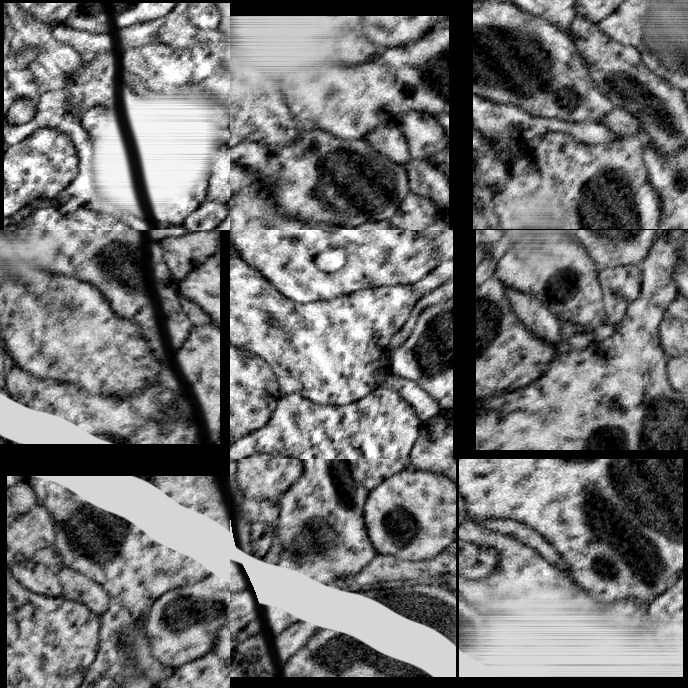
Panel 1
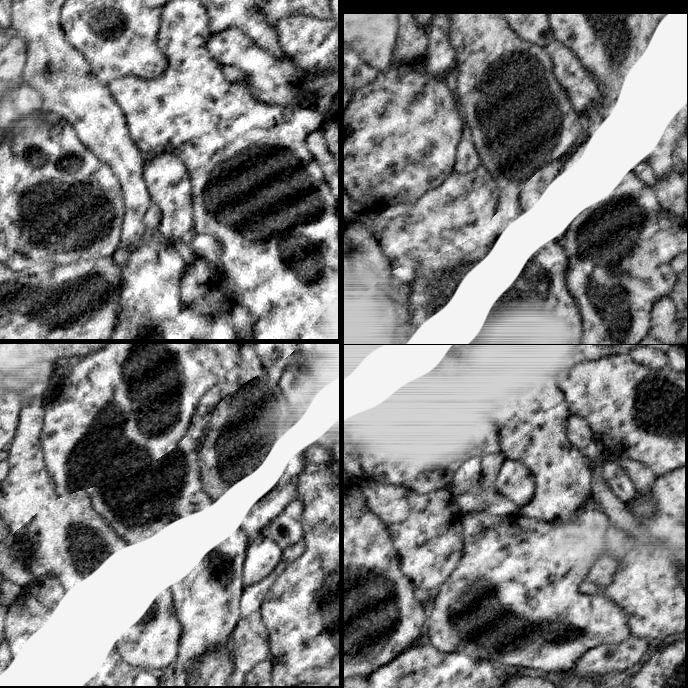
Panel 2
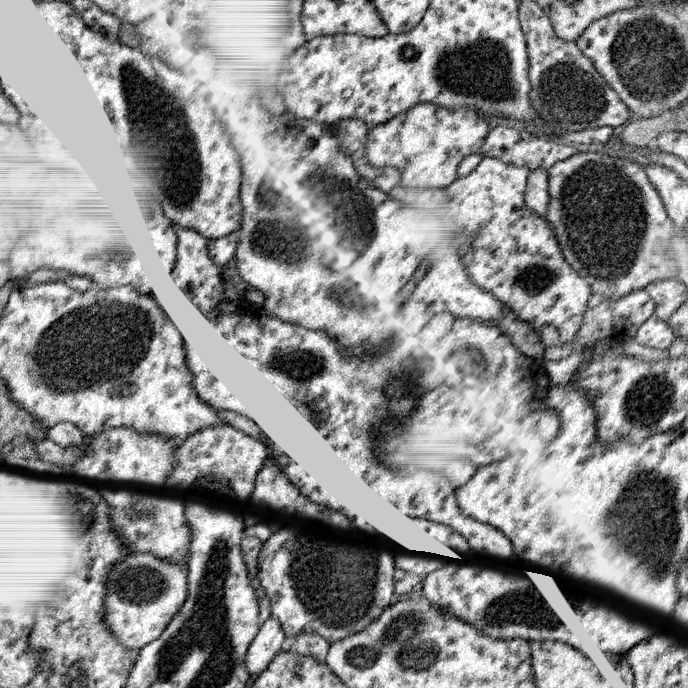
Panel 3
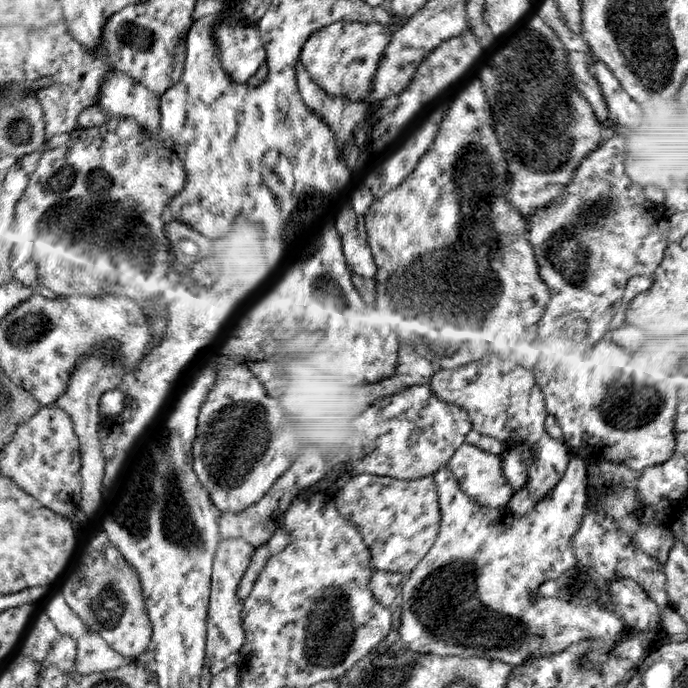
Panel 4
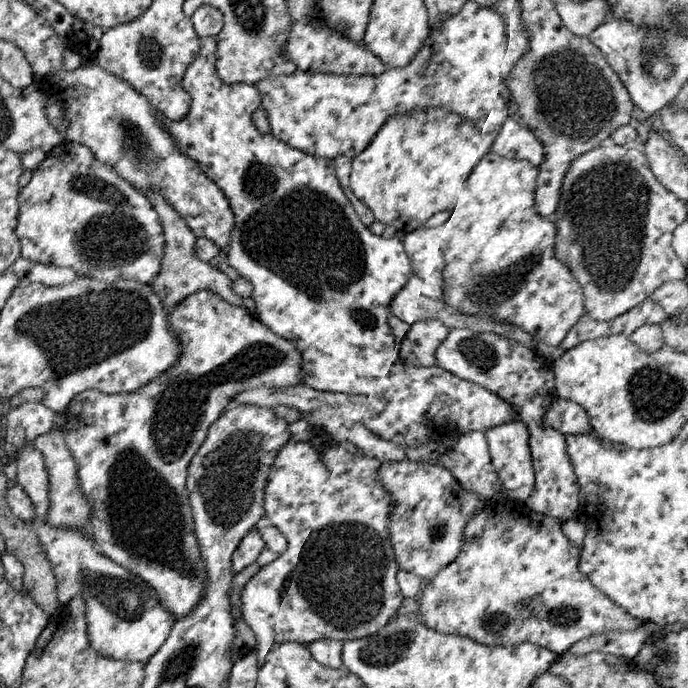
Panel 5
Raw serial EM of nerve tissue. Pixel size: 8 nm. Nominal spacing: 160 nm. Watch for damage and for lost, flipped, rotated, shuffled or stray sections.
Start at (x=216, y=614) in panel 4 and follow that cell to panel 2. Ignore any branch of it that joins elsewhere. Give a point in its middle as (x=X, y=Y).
(x=264, y=555)

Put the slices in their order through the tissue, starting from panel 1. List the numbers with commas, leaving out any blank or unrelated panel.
1, 3, 5, 2, 4

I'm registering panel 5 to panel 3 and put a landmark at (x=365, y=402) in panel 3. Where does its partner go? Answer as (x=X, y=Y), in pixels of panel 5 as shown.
(x=354, y=398)

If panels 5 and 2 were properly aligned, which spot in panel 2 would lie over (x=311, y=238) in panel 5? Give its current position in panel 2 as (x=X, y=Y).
(x=273, y=192)

